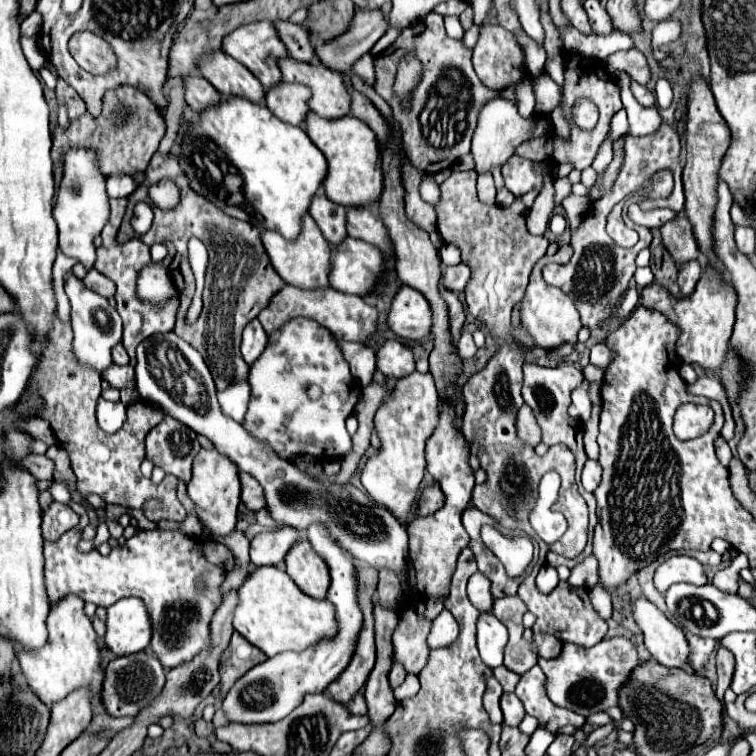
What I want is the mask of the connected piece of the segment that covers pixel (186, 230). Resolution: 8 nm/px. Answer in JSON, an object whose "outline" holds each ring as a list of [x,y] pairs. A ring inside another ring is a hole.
{"outline":[[[157,152],[151,158],[149,168],[145,170],[145,182],[128,197],[126,212],[117,234],[119,243],[123,244],[127,240],[135,238],[135,232],[131,228],[131,211],[136,202],[151,204],[151,200],[147,196],[147,186],[159,182],[161,178],[171,178],[177,182],[177,186],[181,188],[181,202],[177,208],[167,210],[167,212],[153,206],[153,214],[155,214],[153,226],[143,236],[139,236],[139,240],[143,240],[147,246],[151,246],[155,242],[163,242],[163,240],[171,240],[175,244],[177,254],[169,266],[169,274],[173,278],[173,284],[177,286],[179,298],[181,298],[181,306],[179,306],[177,314],[187,312],[187,308],[191,304],[191,294],[195,290],[189,262],[185,262],[187,242],[191,236],[197,236],[209,248],[209,270],[205,274],[201,318],[193,326],[185,326],[183,320],[177,320],[175,334],[179,338],[187,340],[205,358],[205,364],[211,370],[217,390],[225,390],[229,384],[245,380],[249,374],[249,366],[245,364],[245,360],[241,358],[241,352],[239,352],[241,332],[243,332],[245,324],[251,322],[253,318],[257,318],[257,314],[263,308],[267,308],[271,298],[285,286],[285,282],[279,278],[279,274],[275,274],[275,270],[269,262],[269,256],[261,242],[261,232],[247,222],[241,222],[241,220],[235,220],[235,218],[223,214],[213,202],[209,202],[207,198],[203,198],[195,190],[191,190],[189,180],[179,166],[179,158],[173,154]]]}

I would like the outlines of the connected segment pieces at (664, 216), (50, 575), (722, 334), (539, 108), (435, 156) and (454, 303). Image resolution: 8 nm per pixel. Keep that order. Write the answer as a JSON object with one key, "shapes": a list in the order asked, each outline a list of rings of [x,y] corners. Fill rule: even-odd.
{"shapes":[[[[631,204],[629,206],[629,218],[635,222],[635,224],[641,224],[641,226],[647,226],[647,228],[659,228],[663,226],[667,220],[675,218],[677,214],[667,210],[667,208],[657,208],[657,210],[649,210],[649,212],[643,212],[639,208],[639,204]]],[[[71,528],[57,542],[45,542],[45,582],[47,582],[47,594],[49,594],[51,602],[59,602],[65,596],[73,594],[85,602],[93,602],[95,606],[107,608],[125,596],[141,598],[145,602],[145,608],[151,618],[153,634],[151,634],[149,646],[165,670],[181,666],[181,664],[193,660],[199,652],[211,648],[209,624],[211,624],[215,610],[221,604],[219,588],[227,578],[227,570],[223,570],[215,564],[209,564],[203,558],[203,550],[201,550],[199,542],[195,542],[191,536],[183,534],[181,530],[159,530],[159,528],[157,530],[141,530],[135,536],[131,536],[125,546],[113,548],[109,556],[101,556],[95,550],[81,554],[77,550],[79,540],[81,540],[81,530]],[[197,582],[203,582],[205,590],[199,590]]],[[[707,266],[693,294],[681,298],[673,298],[661,284],[653,282],[643,288],[641,304],[663,312],[673,324],[681,328],[681,336],[677,340],[677,354],[681,356],[683,362],[699,362],[707,370],[715,370],[721,362],[725,362],[725,354],[729,352],[731,330],[735,324],[737,292],[733,284],[723,278],[721,272]]],[[[541,74],[539,78],[533,78],[533,90],[535,90],[535,96],[537,96],[535,112],[539,116],[549,115],[549,112],[559,102],[559,86],[547,74]]],[[[431,12],[423,20],[405,28],[397,40],[375,58],[375,92],[385,98],[391,106],[395,120],[403,130],[403,144],[411,164],[421,174],[437,174],[443,168],[449,168],[463,154],[471,150],[471,134],[483,102],[493,98],[491,92],[475,74],[471,66],[471,50],[463,48],[461,40],[453,40],[445,34],[443,16]],[[407,52],[415,52],[423,62],[422,80],[412,92],[411,110],[403,112],[391,92],[391,82],[395,82],[395,62]]],[[[441,286],[439,290],[441,290],[441,298],[443,298],[445,304],[447,304],[447,314],[449,314],[449,332],[451,332],[453,342],[457,344],[459,338],[461,338],[463,324],[465,324],[465,308],[463,308],[463,304],[459,302],[459,298],[457,298],[455,292],[447,290],[445,286]]]]}

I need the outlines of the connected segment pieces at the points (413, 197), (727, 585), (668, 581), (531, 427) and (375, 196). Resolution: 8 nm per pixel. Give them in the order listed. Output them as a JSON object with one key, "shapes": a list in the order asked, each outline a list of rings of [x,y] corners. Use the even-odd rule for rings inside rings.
{"shapes":[[[[405,164],[403,166],[403,176],[405,176],[405,210],[407,210],[407,216],[423,230],[427,232],[433,232],[435,230],[435,222],[437,222],[437,216],[435,216],[435,210],[431,204],[423,202],[419,198],[419,182],[421,182],[421,174],[411,166],[411,164]]],[[[739,553],[735,560],[733,560],[725,570],[719,570],[719,572],[715,574],[713,584],[715,584],[719,590],[725,590],[725,592],[737,594],[737,588],[739,588],[739,572],[744,568],[749,567],[748,557],[743,553]]],[[[675,554],[655,570],[655,588],[659,592],[667,592],[667,588],[677,582],[689,582],[695,586],[707,584],[703,564],[691,556]]],[[[523,404],[519,408],[519,416],[517,416],[517,430],[519,430],[519,438],[523,438],[523,442],[531,444],[531,446],[537,446],[537,442],[541,440],[541,430],[539,430],[539,424],[533,416],[533,410]]],[[[309,112],[305,126],[309,138],[325,154],[329,162],[329,176],[323,182],[325,196],[331,202],[341,204],[345,208],[361,208],[375,204],[383,192],[383,170],[379,140],[371,132],[371,128],[353,116],[339,118],[337,122],[327,122],[325,118],[319,118],[315,112]]]]}

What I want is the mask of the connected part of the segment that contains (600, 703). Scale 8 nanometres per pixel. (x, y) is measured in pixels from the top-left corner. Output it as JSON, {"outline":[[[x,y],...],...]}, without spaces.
{"outline":[[[627,638],[601,640],[593,648],[579,648],[563,644],[563,654],[555,660],[539,658],[539,666],[547,674],[547,696],[553,704],[573,710],[581,716],[603,712],[617,706],[619,686],[627,682],[627,674],[639,664],[637,650]]]}

